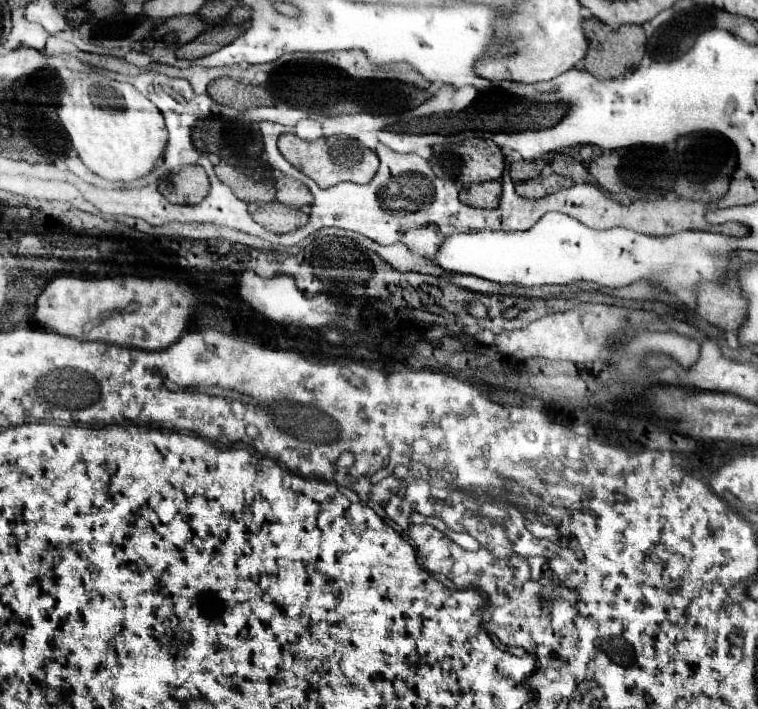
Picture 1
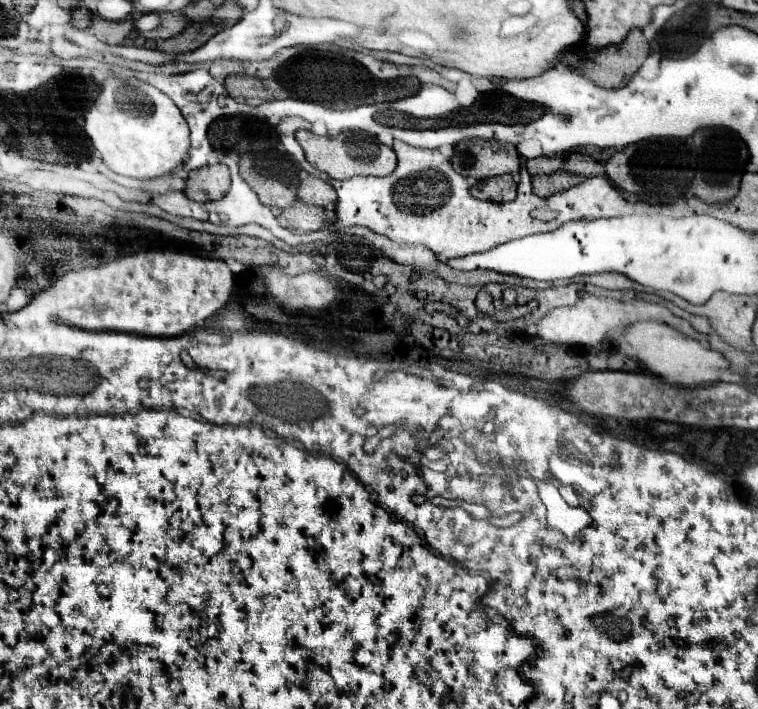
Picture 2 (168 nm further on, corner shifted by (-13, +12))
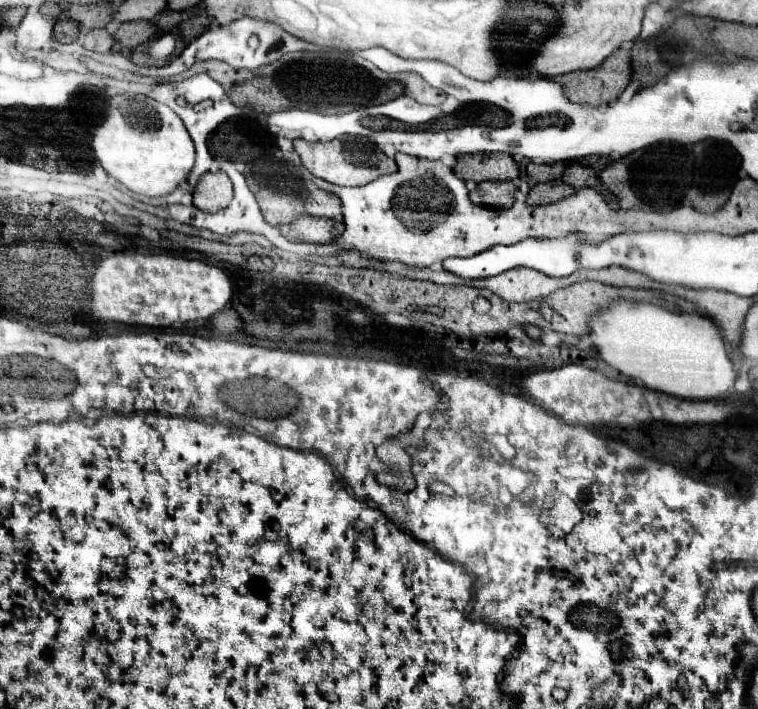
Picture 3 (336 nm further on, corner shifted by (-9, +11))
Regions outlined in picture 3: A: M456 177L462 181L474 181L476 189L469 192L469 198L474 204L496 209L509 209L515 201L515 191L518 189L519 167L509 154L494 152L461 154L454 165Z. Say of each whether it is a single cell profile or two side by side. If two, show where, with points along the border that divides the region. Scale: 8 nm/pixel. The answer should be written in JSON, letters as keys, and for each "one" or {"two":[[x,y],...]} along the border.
{"A":{"two":[[515,181],[512,179],[483,180],[477,184]]}}

